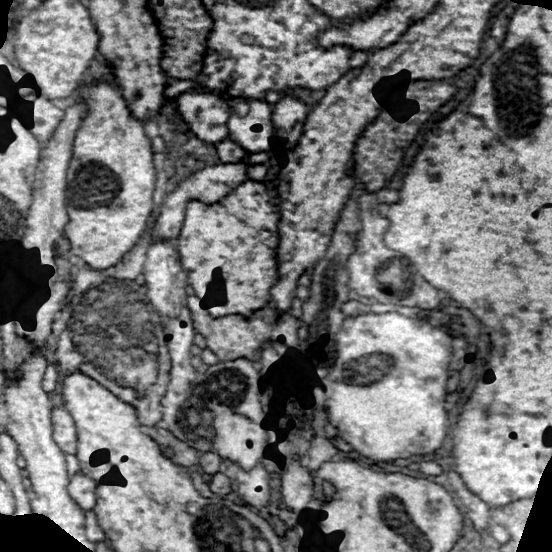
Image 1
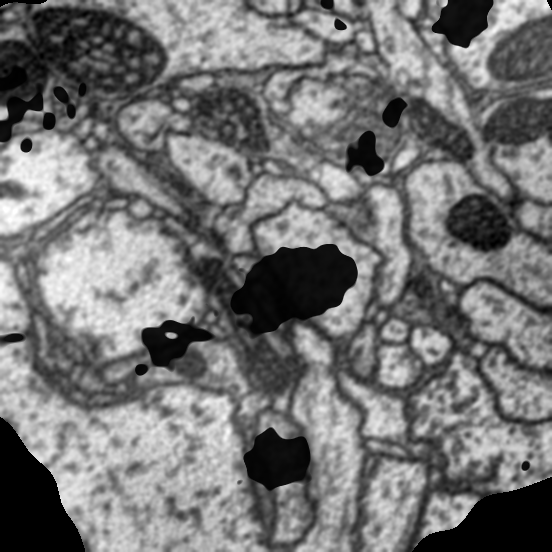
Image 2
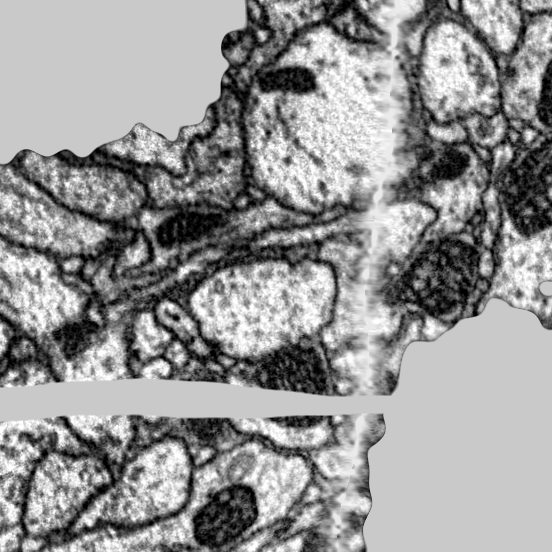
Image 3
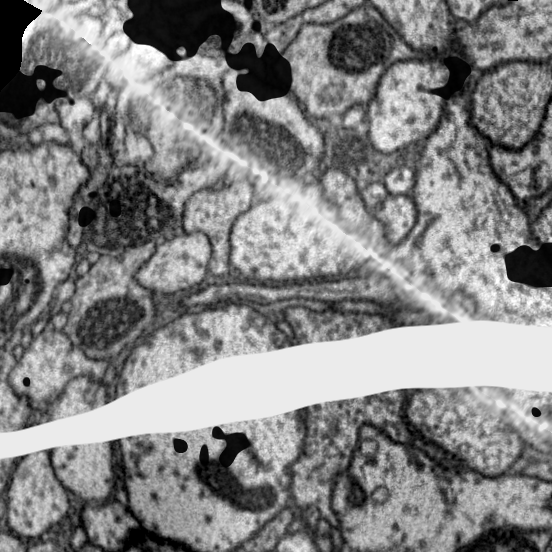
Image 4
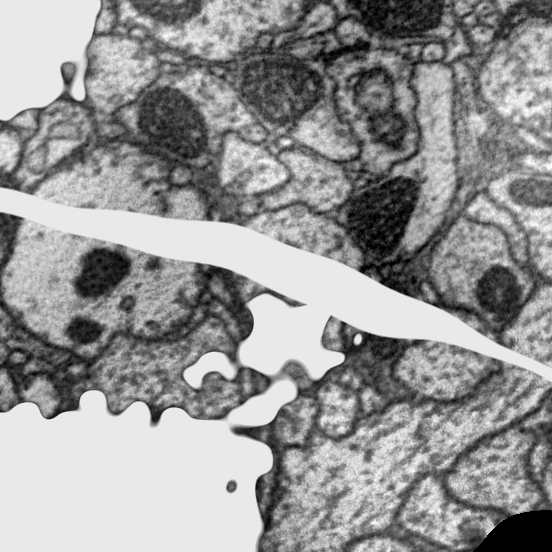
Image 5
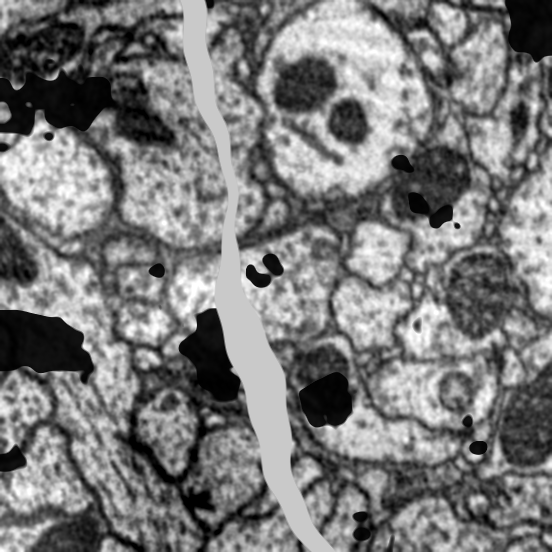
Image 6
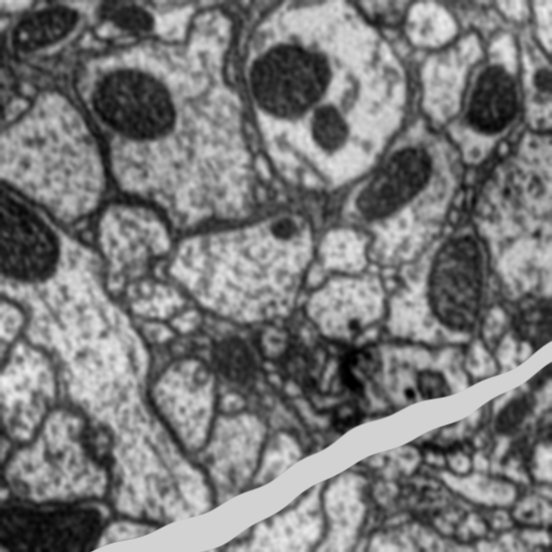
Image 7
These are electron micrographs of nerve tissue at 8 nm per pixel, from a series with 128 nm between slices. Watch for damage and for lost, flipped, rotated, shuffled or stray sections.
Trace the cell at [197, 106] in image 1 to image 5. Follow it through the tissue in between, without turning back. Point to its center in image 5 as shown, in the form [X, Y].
[371, 400]

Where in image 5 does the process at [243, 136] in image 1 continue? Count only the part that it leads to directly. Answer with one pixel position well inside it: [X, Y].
[339, 407]

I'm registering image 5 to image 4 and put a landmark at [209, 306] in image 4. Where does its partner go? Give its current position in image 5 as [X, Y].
[210, 203]

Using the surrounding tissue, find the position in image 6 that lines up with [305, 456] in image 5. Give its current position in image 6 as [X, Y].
[95, 290]

